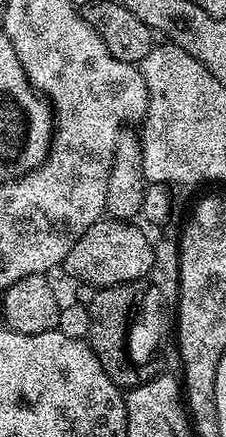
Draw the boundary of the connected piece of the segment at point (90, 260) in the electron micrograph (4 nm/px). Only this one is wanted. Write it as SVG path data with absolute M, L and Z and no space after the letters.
M111 217L97 219L78 241L66 253L62 264L65 271L75 282L97 289L102 287L113 287L119 283L136 283L140 278L147 276L152 270L152 248L153 240L147 239L142 232L136 228L137 224L132 221L121 221Z

